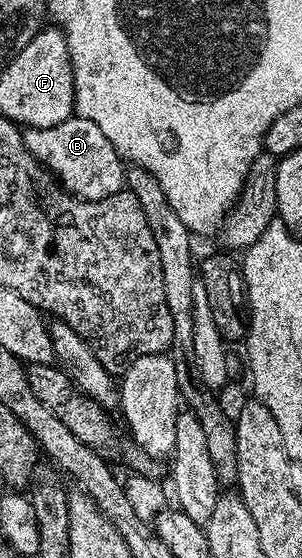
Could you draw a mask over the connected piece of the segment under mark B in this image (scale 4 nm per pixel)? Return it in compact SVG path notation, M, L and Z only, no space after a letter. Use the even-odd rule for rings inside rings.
M73 114L58 126L24 128L26 150L34 154L39 164L44 165L56 177L65 193L78 200L101 200L121 191L126 184L126 164L110 146L110 138L86 118Z

